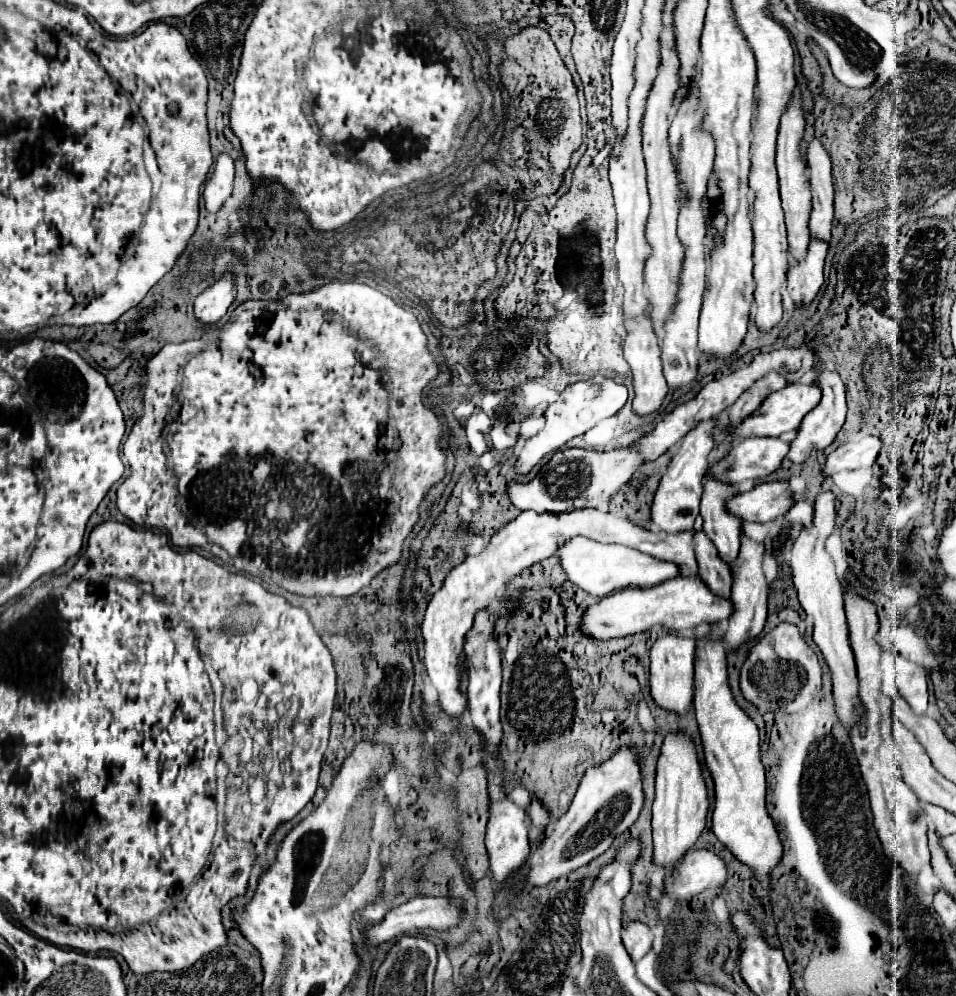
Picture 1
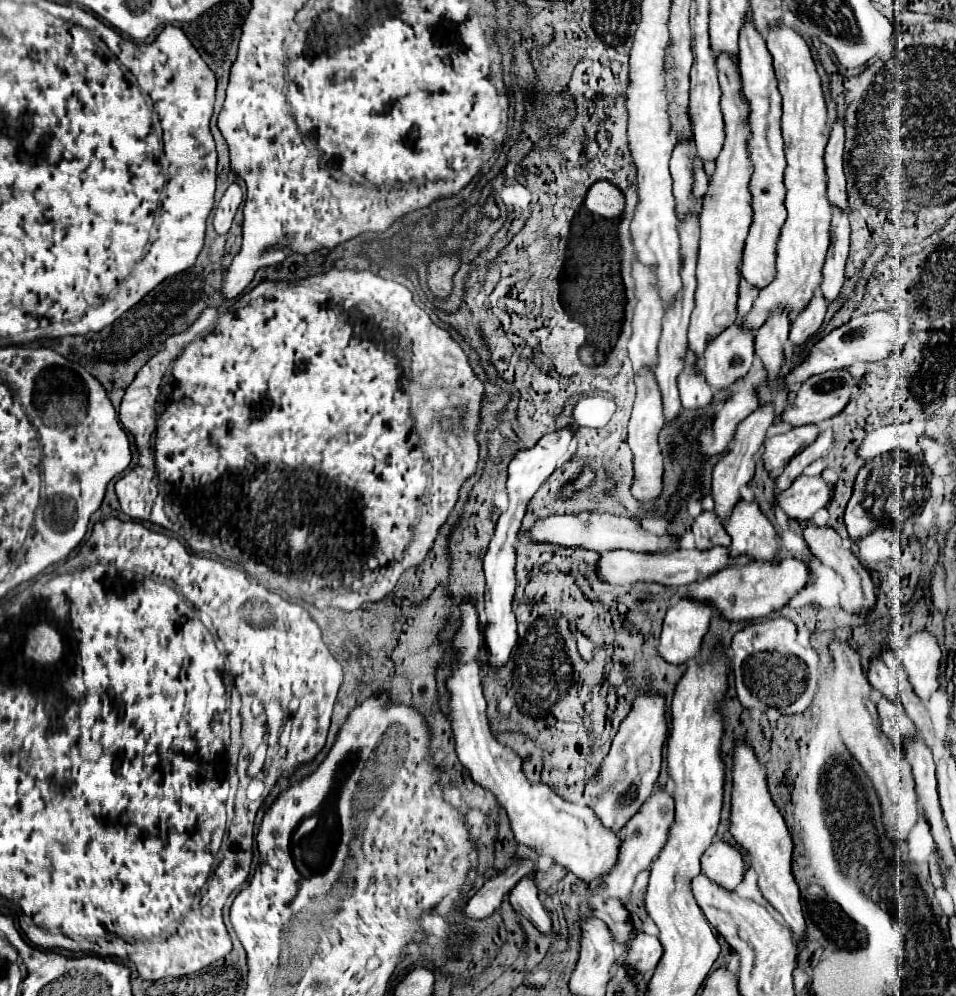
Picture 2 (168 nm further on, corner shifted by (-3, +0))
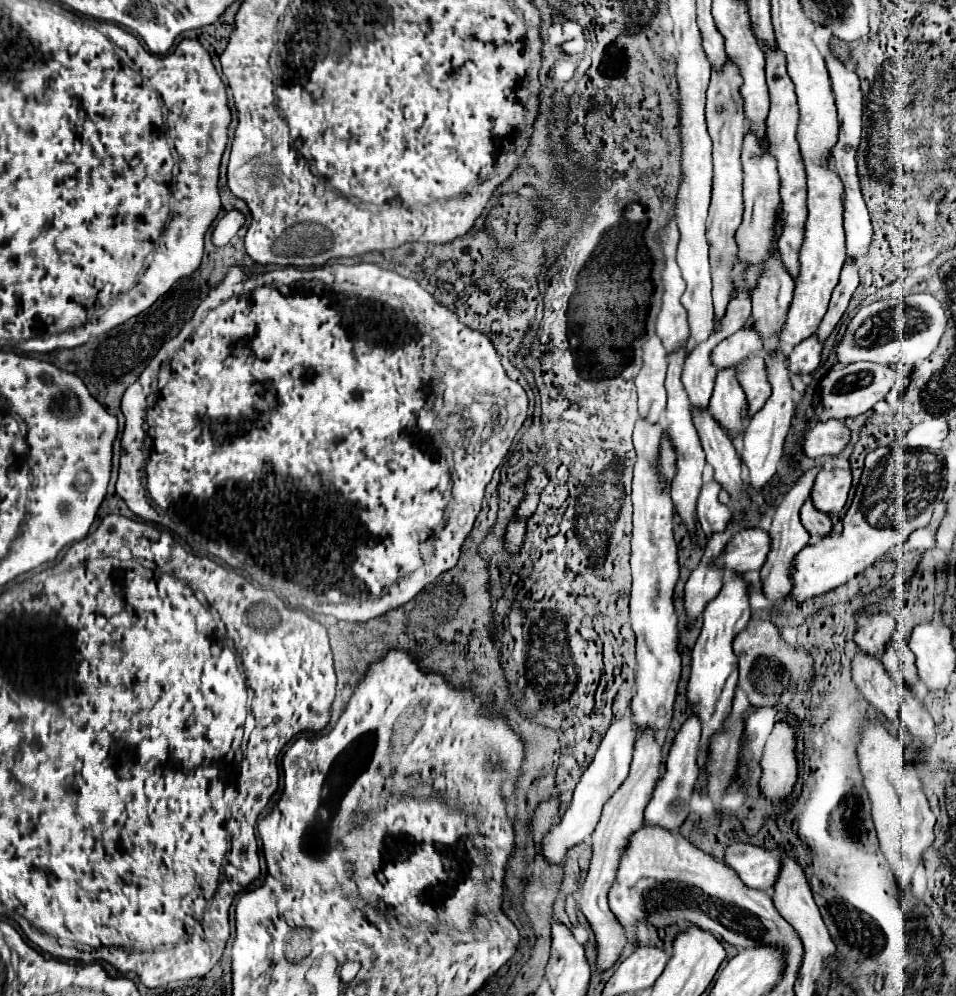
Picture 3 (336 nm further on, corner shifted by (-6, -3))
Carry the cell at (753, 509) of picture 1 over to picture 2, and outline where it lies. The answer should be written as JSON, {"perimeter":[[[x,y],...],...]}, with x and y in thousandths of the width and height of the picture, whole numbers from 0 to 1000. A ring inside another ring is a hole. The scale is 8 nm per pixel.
{"perimeter":[[[836,478],[829,488],[821,494],[817,494],[815,498],[811,498],[811,504],[823,514],[825,520],[829,522],[848,522],[848,518],[857,512],[863,510],[865,504],[869,502],[869,488],[861,482],[861,478]]]}

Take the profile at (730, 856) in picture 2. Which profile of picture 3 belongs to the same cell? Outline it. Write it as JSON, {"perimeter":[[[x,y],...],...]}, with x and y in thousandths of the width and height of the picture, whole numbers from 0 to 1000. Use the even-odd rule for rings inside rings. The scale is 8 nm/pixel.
{"perimeter":[[[768,846],[759,852],[755,866],[770,874],[776,887],[785,893],[805,897],[816,872],[816,860],[808,854],[789,850],[785,846]]]}

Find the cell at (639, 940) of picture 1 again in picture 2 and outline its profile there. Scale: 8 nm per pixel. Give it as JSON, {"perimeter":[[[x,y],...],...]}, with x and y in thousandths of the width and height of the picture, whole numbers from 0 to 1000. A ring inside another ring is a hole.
{"perimeter":[[[666,936],[664,942],[658,944],[658,950],[645,962],[645,970],[652,970],[656,976],[662,976],[662,982],[671,982],[673,978],[685,974],[694,960],[694,950],[685,940],[675,936]]]}

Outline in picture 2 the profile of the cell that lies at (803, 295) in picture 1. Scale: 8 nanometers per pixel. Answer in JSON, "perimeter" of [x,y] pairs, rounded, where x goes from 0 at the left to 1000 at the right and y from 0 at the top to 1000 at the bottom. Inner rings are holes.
{"perimeter":[[[855,293],[846,303],[846,307],[827,323],[825,341],[829,343],[829,347],[840,347],[859,329],[863,311],[865,311],[865,303],[861,301],[859,293]]]}

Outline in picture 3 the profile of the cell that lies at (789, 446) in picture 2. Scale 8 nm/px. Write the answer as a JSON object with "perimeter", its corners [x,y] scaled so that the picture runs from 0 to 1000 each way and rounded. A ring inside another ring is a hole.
{"perimeter":[[[862,423],[854,425],[849,431],[841,435],[839,441],[839,455],[845,459],[860,459],[860,457],[877,457],[889,441],[889,433],[881,423]]]}

